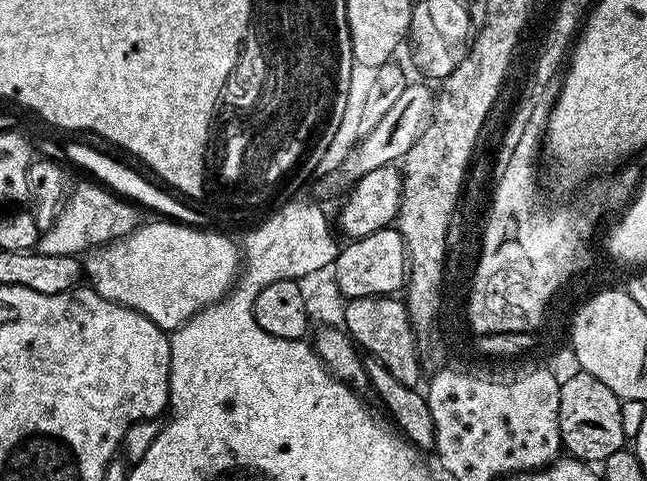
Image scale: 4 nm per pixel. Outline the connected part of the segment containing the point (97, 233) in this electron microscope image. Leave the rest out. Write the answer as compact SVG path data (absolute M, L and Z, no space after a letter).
M90 183L92 184L80 184L73 192L71 189L67 193L64 207L56 215L56 221L41 231L35 251L42 254L80 256L101 248L113 240L122 239L138 227L135 212L137 209L127 199L121 198L99 183Z

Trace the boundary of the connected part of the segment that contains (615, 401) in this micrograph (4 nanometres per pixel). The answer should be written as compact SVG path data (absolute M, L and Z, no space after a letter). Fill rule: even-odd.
M589 372L576 373L560 386L560 442L569 457L585 462L602 462L614 454L614 450L625 447L622 430L621 400L598 378Z

